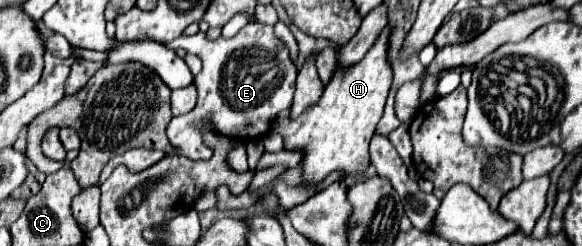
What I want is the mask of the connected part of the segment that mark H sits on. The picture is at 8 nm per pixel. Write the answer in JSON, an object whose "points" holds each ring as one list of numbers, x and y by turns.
{"points":[[387,25,359,63,349,67,337,65,321,99,303,111,303,115,297,119,277,119,273,123,273,131,283,137,287,149,303,149,305,157,301,165,305,167,305,183,321,183,321,179,335,169,361,173,369,167,369,141,383,115,393,81,393,69,387,59,389,35,391,29]]}

